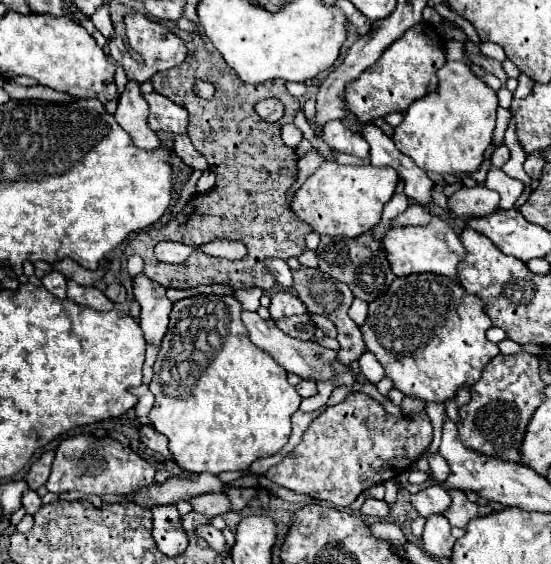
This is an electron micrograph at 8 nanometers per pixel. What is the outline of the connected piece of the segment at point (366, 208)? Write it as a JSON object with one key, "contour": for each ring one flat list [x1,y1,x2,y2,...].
{"contour":[[322,162,320,168,302,184,292,200,298,220,306,222,320,236,356,238,372,230,382,216,384,204,394,196,398,174,392,168,342,166,338,162]]}

